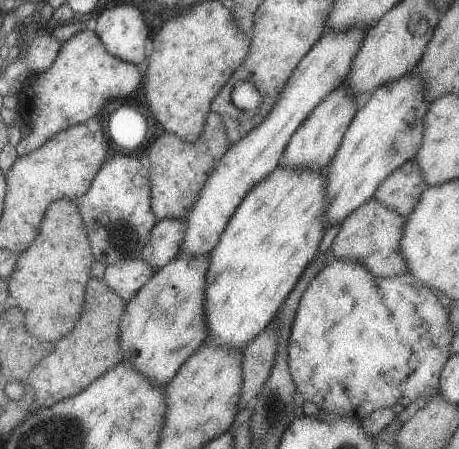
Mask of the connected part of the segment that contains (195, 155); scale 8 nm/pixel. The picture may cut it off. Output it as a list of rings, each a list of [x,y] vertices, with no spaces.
[[[212,111],[207,113],[204,131],[195,142],[182,141],[181,137],[175,136],[170,132],[164,132],[156,139],[152,147],[150,147],[148,155],[150,155],[149,159],[152,164],[149,169],[151,208],[158,220],[164,218],[186,219],[191,207],[198,201],[201,189],[210,177],[210,174],[214,173],[218,162],[224,157],[231,144],[222,116]]]

